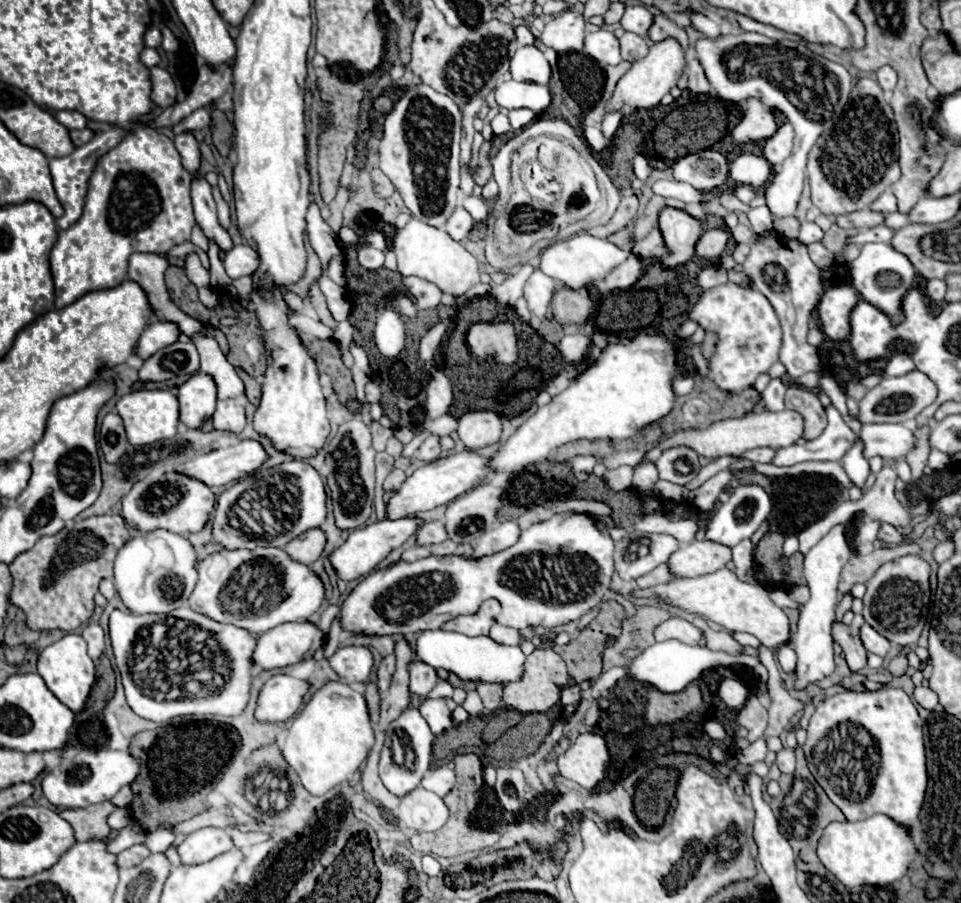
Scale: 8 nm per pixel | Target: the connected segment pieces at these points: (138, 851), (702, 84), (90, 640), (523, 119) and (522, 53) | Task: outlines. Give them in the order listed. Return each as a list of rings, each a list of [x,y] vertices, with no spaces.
[[[137,844],[137,846],[131,846],[127,850],[123,850],[119,856],[117,856],[117,864],[123,868],[123,866],[137,866],[141,860],[145,860],[149,856],[149,848],[145,844]]]
[[[689,56],[689,60],[687,60],[687,76],[689,76],[689,90],[691,92],[709,94],[709,82],[703,74],[701,64],[693,56]]]
[[[93,622],[93,624],[87,624],[83,630],[81,630],[87,646],[89,646],[89,656],[93,660],[97,660],[101,654],[103,654],[103,648],[105,648],[105,636],[103,636],[103,628]]]
[[[527,108],[511,110],[511,112],[507,112],[507,116],[509,116],[509,122],[511,122],[511,128],[513,128],[513,130],[521,130],[523,126],[527,126],[529,122],[535,120],[535,112],[531,112],[531,110],[527,110]]]
[[[521,46],[511,58],[511,76],[517,82],[547,84],[551,78],[551,66],[535,46]]]

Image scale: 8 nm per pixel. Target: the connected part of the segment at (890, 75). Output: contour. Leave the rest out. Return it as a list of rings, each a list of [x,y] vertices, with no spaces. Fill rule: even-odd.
[[[881,66],[877,70],[877,80],[879,80],[879,84],[881,84],[881,88],[885,92],[891,92],[895,88],[895,84],[897,84],[897,72],[895,72],[895,68]]]

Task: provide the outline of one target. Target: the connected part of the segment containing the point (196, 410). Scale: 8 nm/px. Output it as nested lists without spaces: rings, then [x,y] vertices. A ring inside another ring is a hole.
[[[195,372],[185,384],[179,386],[179,418],[189,428],[201,428],[211,418],[217,402],[217,382],[205,372]]]

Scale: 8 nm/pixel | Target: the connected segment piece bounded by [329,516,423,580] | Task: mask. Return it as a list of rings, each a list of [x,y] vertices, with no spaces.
[[[405,516],[405,518],[399,518],[399,520],[391,520],[391,518],[377,520],[371,526],[365,526],[365,528],[359,528],[355,532],[351,532],[349,538],[339,548],[335,548],[331,552],[329,560],[331,560],[333,568],[337,570],[339,578],[343,578],[343,580],[355,580],[359,576],[369,574],[391,550],[403,546],[405,540],[411,538],[421,524],[423,524],[423,520],[419,516]]]

